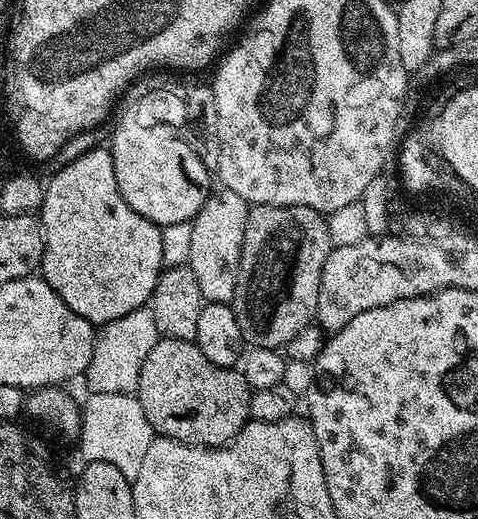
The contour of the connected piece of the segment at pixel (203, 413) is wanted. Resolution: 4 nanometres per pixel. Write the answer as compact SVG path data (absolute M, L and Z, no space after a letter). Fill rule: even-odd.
M159 338L158 343L152 345L148 357L144 357L144 365L140 365L136 396L155 436L191 443L194 447L224 447L237 437L243 425L251 422L251 390L241 370L212 365L197 342Z

